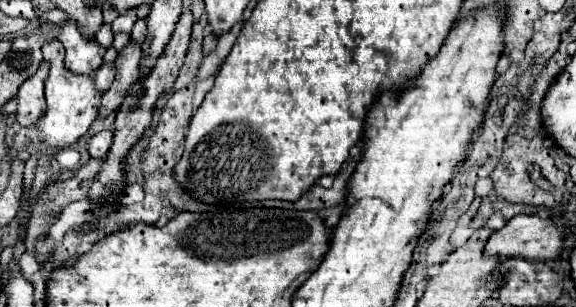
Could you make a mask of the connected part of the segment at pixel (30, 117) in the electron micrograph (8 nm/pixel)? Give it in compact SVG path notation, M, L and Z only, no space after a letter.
M42 63L34 77L30 77L16 95L16 121L22 127L36 125L38 119L46 113L46 101L44 101L44 81L46 81L48 65Z

